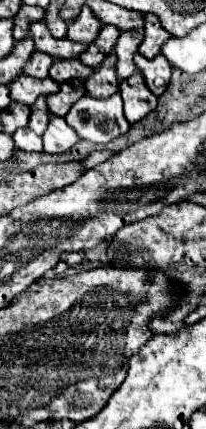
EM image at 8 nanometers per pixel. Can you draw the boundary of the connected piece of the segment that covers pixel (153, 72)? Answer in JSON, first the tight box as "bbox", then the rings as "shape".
{"bbox":[135,55,173,97],"shape":[[[135,55],[135,65],[143,73],[147,87],[159,97],[171,81],[173,67],[169,65],[169,61],[163,55],[157,55],[155,59],[145,59],[143,55]]]}

